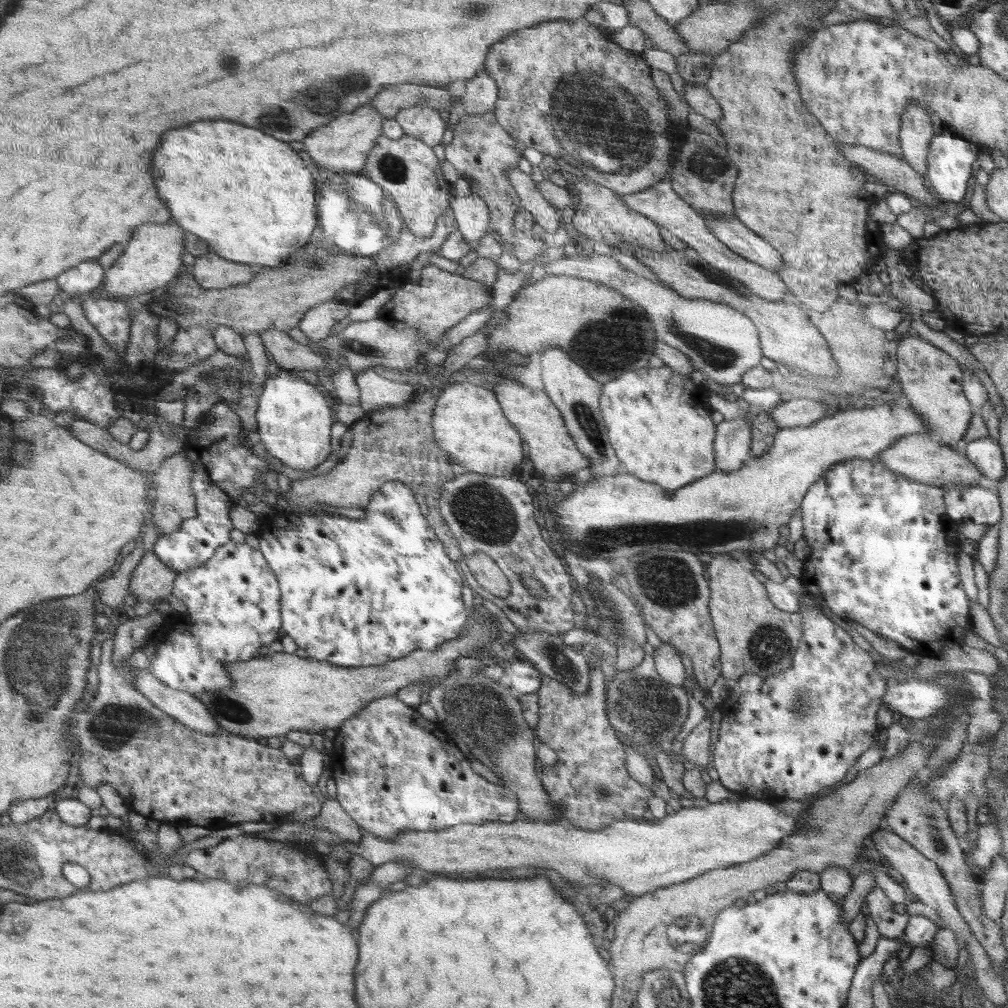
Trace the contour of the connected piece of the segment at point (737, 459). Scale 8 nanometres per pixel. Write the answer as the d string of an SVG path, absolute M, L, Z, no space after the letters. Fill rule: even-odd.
M747 418L724 419L715 440L716 469L730 473L738 471L750 458L751 425Z

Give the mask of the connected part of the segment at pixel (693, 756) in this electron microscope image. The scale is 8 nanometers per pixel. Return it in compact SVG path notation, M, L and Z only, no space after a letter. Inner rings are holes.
M711 716L704 717L691 734L685 737L682 754L686 760L698 766L711 766L710 737L712 721Z

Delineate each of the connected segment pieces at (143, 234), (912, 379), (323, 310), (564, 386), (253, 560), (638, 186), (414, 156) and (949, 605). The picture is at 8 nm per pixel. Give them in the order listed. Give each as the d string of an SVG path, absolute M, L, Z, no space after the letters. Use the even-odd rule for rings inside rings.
M171 220L166 224L159 222L143 224L136 231L133 240L127 243L127 250L120 260L107 271L99 293L113 298L132 300L170 284L184 266L182 254L188 252L187 232L188 230L178 220Z
M909 336L899 341L897 367L892 371L896 376L896 391L907 396L910 408L927 422L928 432L958 448L957 442L964 436L972 418L971 401L963 391L964 372L959 361L922 337Z
M340 298L330 299L326 303L311 308L297 327L311 338L310 347L314 346L314 349L317 350L317 342L326 338L332 328L339 325L342 318L349 316L350 309L350 303L346 303Z
M552 346L540 355L544 391L559 407L570 435L578 443L580 453L584 453L584 456L590 458L590 461L593 462L593 467L589 468L591 478L612 477L620 464L618 464L618 458L614 456L616 454L615 449L610 444L607 427L603 421L603 413L599 407L603 385L595 377L592 377L582 365L572 359L568 352L564 352L562 348Z
M230 541L220 547L204 566L180 573L175 586L174 596L187 605L186 622L188 626L192 626L192 632L182 634L182 640L172 634L168 642L176 644L164 644L164 640L152 639L150 644L158 647L158 654L150 664L150 670L169 687L189 692L196 697L231 689L235 681L227 668L234 663L256 658L256 650L260 646L270 645L270 642L278 638L276 632L280 630L280 590L274 571L260 549Z
M558 19L540 23L534 27L526 28L524 32L516 32L512 40L502 40L492 48L492 56L488 56L488 64L484 64L484 69L496 83L498 87L498 98L493 111L498 121L512 137L519 140L523 148L534 148L542 154L550 154L554 158L562 158L568 167L578 168L587 178L596 181L598 184L622 194L634 194L641 190L659 183L666 176L668 168L674 166L674 162L679 158L679 150L682 140L674 142L674 130L668 124L668 105L661 97L659 90L650 80L650 66L644 62L644 58L635 51L624 50L623 46L612 41L610 36L604 35L604 29L598 24L588 22L586 19ZM672 143L679 144L679 148L672 148Z
M383 134L380 135L368 153L366 166L360 174L370 178L392 198L398 214L414 236L430 236L434 232L436 219L451 206L448 200L451 200L450 192L453 188L442 176L436 153L430 145L424 144L415 136L405 134L398 140L390 140Z
M875 459L870 460L848 460L847 463L836 464L828 471L821 480L818 480L807 494L803 497L800 512L802 512L802 521L804 524L803 538L810 545L810 556L807 564L802 569L802 586L806 595L816 602L824 605L832 614L842 617L844 620L854 621L862 624L876 634L884 638L896 641L900 646L906 648L914 655L921 657L936 657L940 652L948 649L948 646L962 645L962 638L966 632L972 630L972 624L968 620L968 598L964 596L964 588L960 586L958 578L958 566L956 566L956 552L959 551L958 533L960 524L950 520L947 514L947 508L944 508L942 500L942 490L940 487L928 486L922 482L910 480L907 476L891 472L884 468L880 462Z

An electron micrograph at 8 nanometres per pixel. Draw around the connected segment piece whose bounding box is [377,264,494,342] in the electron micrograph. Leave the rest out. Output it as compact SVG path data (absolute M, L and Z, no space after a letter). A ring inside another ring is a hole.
M429 264L422 269L419 282L408 282L396 287L394 296L378 311L377 318L390 325L415 327L421 332L421 336L428 336L431 342L435 342L472 312L487 307L492 298L492 285L470 280L461 272L452 273Z

